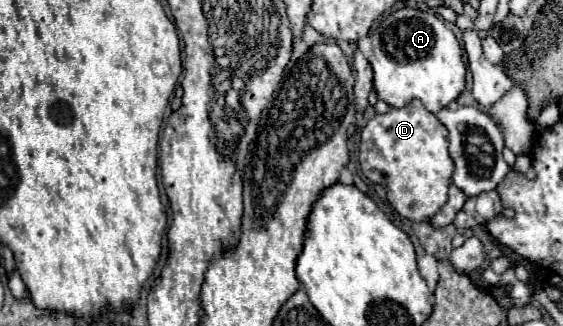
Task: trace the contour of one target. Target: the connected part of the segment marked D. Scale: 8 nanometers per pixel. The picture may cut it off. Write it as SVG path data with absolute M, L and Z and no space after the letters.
M412 101L402 109L390 109L384 115L374 115L362 129L360 167L370 181L386 189L390 205L402 217L426 221L448 199L452 177L448 129L420 101Z

